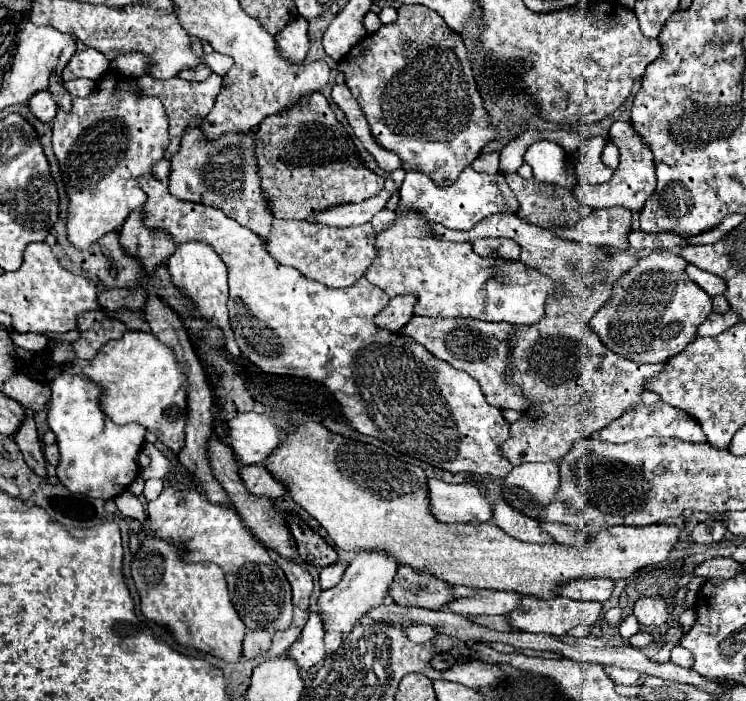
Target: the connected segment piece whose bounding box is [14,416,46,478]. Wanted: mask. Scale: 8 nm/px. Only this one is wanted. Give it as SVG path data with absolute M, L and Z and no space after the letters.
M26 416L24 424L20 426L18 434L14 436L16 444L20 446L22 454L24 454L24 460L28 464L30 470L34 470L38 476L46 476L46 458L44 458L44 446L40 442L40 436L36 432L36 426L34 426L34 420L32 416Z

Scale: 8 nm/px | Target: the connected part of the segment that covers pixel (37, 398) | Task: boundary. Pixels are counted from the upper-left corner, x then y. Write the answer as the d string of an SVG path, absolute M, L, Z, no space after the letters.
M26 374L12 376L12 380L8 380L8 384L4 384L2 392L8 398L20 402L28 410L42 410L50 402L50 388L46 384L32 380Z

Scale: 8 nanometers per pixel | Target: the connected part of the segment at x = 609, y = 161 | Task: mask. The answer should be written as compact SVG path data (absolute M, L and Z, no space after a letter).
M606 142L604 150L602 150L602 162L612 170L618 166L618 148L612 142Z

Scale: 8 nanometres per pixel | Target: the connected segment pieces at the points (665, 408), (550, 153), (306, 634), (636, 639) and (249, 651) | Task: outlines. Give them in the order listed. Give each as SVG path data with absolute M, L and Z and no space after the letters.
M658 400L652 406L644 406L644 404L634 404L630 406L620 418L612 420L608 426L604 426L598 432L598 440L604 442L614 442L614 444L622 444L622 442L630 442L630 440L638 440L638 438L648 438L648 436L664 436L664 438L678 438L684 442L706 442L706 436L702 432L702 428L696 424L696 420L692 420L686 412L680 412L678 408L664 404L662 400Z
M534 142L524 154L524 161L528 162L534 170L536 176L550 178L552 184L564 186L564 188L574 188L574 178L568 178L564 174L566 166L566 152L560 144L556 142Z
M310 614L300 638L288 648L286 654L302 672L324 660L324 626L320 624L320 614Z
M638 632L638 634L634 634L628 642L630 642L630 646L634 646L634 648L644 648L644 646L654 644L654 642L656 642L656 636L652 636L652 634L648 634L648 632Z
M260 630L260 632L246 632L244 638L244 658L258 658L270 650L270 632Z

